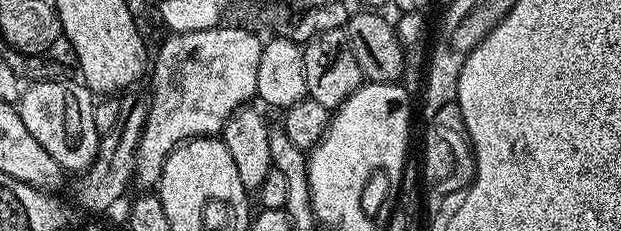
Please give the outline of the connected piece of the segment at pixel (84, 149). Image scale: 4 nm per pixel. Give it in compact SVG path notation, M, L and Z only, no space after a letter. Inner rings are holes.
M42 80L28 85L18 102L18 110L26 129L65 172L83 173L92 166L100 151L100 130L94 125L93 92L83 82Z

